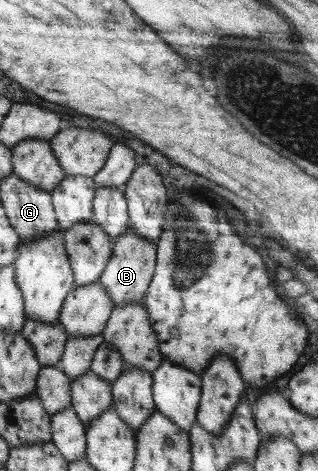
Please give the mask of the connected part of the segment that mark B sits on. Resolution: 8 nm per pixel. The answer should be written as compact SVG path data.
M131 228L121 234L114 242L114 253L106 269L103 270L101 286L103 290L107 290L115 308L131 302L143 302L151 278L153 278L154 270L157 268L157 246L153 242L149 242L147 238L139 236L132 232Z

